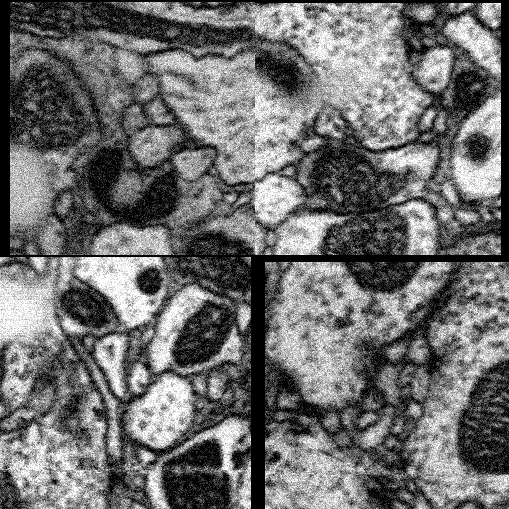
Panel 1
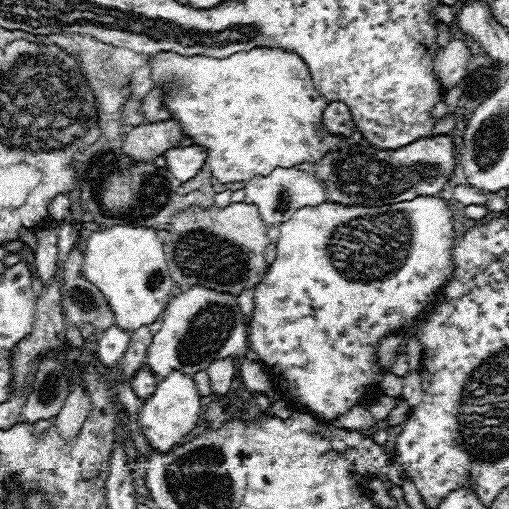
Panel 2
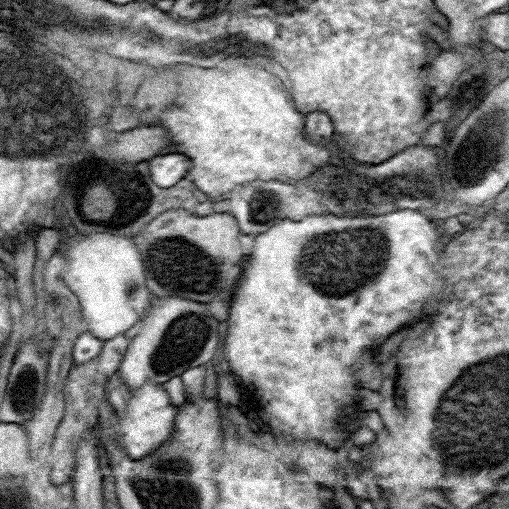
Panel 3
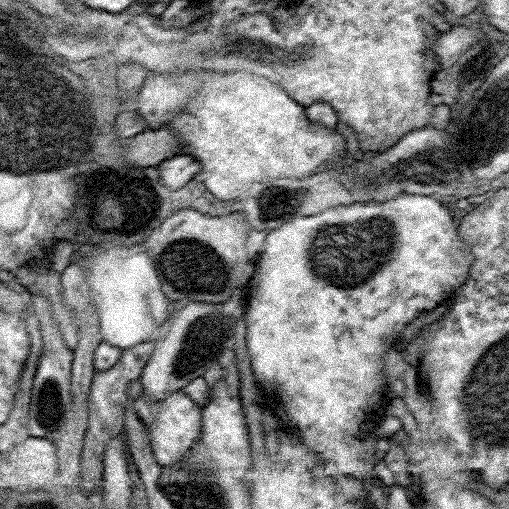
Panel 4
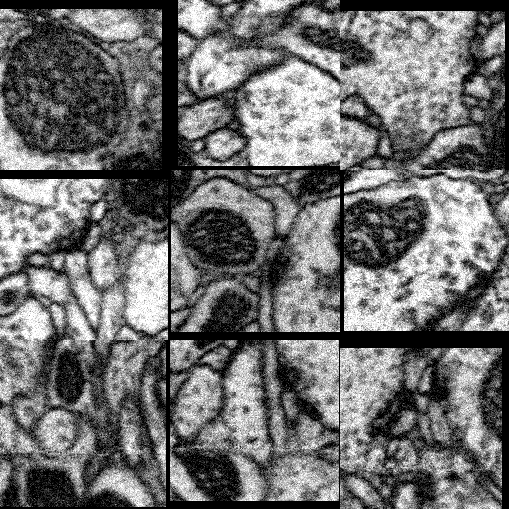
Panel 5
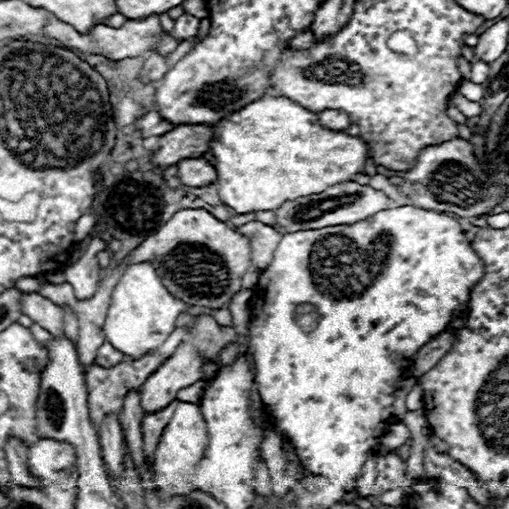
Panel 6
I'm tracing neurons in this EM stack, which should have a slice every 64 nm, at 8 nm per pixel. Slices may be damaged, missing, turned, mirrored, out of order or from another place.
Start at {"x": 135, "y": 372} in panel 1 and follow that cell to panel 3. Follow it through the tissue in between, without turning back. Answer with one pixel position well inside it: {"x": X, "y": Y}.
{"x": 119, "y": 397}

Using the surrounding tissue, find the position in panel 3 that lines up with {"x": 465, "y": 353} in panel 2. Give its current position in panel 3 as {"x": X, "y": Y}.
{"x": 439, "y": 370}

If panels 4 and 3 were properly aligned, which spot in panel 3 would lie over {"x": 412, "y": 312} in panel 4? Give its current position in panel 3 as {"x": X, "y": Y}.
{"x": 394, "y": 326}

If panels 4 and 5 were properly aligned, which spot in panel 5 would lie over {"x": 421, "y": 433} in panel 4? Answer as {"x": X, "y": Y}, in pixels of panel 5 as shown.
{"x": 433, "y": 433}

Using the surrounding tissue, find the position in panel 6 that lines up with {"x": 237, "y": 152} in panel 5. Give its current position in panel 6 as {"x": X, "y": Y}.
{"x": 206, "y": 183}

